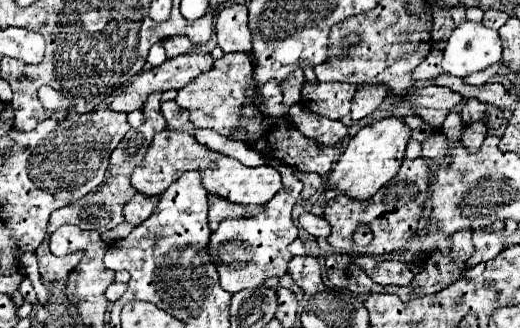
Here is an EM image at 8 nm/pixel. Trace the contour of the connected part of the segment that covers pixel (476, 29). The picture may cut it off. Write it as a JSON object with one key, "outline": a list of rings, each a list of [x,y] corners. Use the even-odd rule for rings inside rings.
{"outline":[[[464,21],[456,27],[444,49],[444,71],[456,77],[482,71],[502,57],[500,35],[494,29],[486,29],[482,23]]]}

